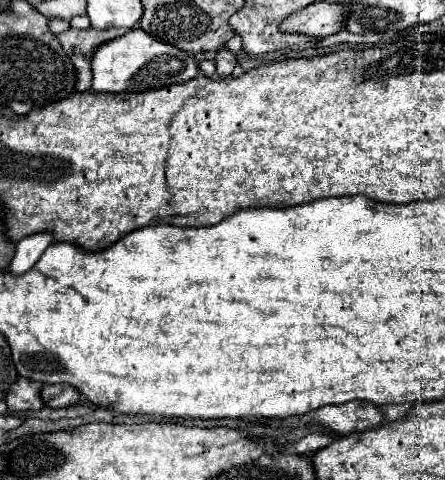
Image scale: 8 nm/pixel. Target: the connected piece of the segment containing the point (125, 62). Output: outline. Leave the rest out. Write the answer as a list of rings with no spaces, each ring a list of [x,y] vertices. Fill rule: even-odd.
[[[139,27],[99,45],[91,57],[91,71],[91,91],[97,93],[143,93],[175,83],[185,83],[199,75],[193,55],[153,39]]]

